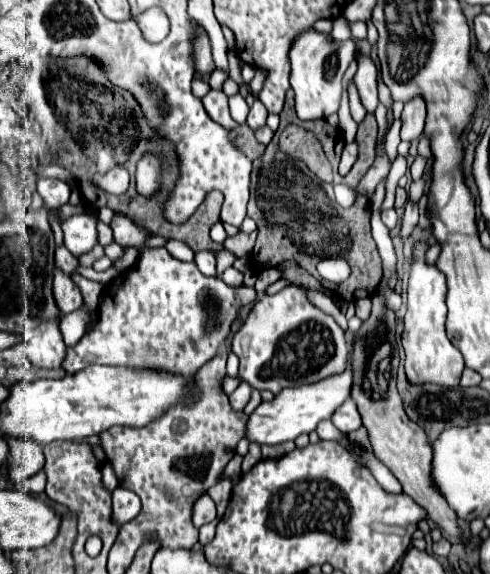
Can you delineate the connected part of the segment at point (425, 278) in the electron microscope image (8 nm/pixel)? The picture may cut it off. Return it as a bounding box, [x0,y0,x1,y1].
[401,245,463,387]

